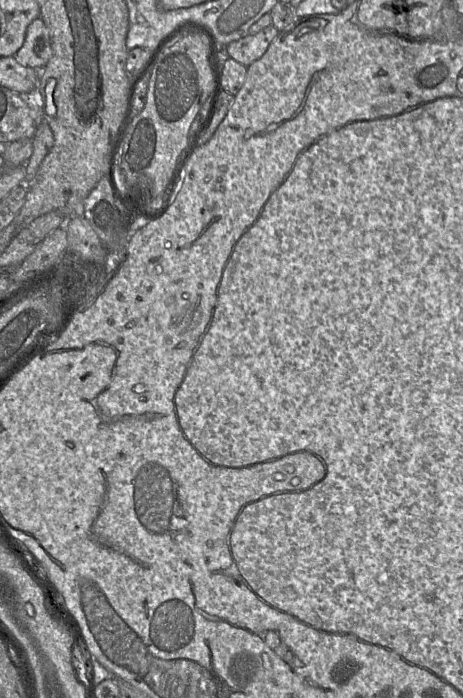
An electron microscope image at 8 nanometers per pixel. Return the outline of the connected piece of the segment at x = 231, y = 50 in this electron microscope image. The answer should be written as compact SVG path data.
M270 25L254 35L247 35L226 45L230 58L248 67L262 57L269 44L278 34L278 30Z

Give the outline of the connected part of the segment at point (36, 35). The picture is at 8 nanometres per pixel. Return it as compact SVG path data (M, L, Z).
M39 17L27 27L24 43L14 58L22 66L41 70L49 62L52 54L49 30Z

